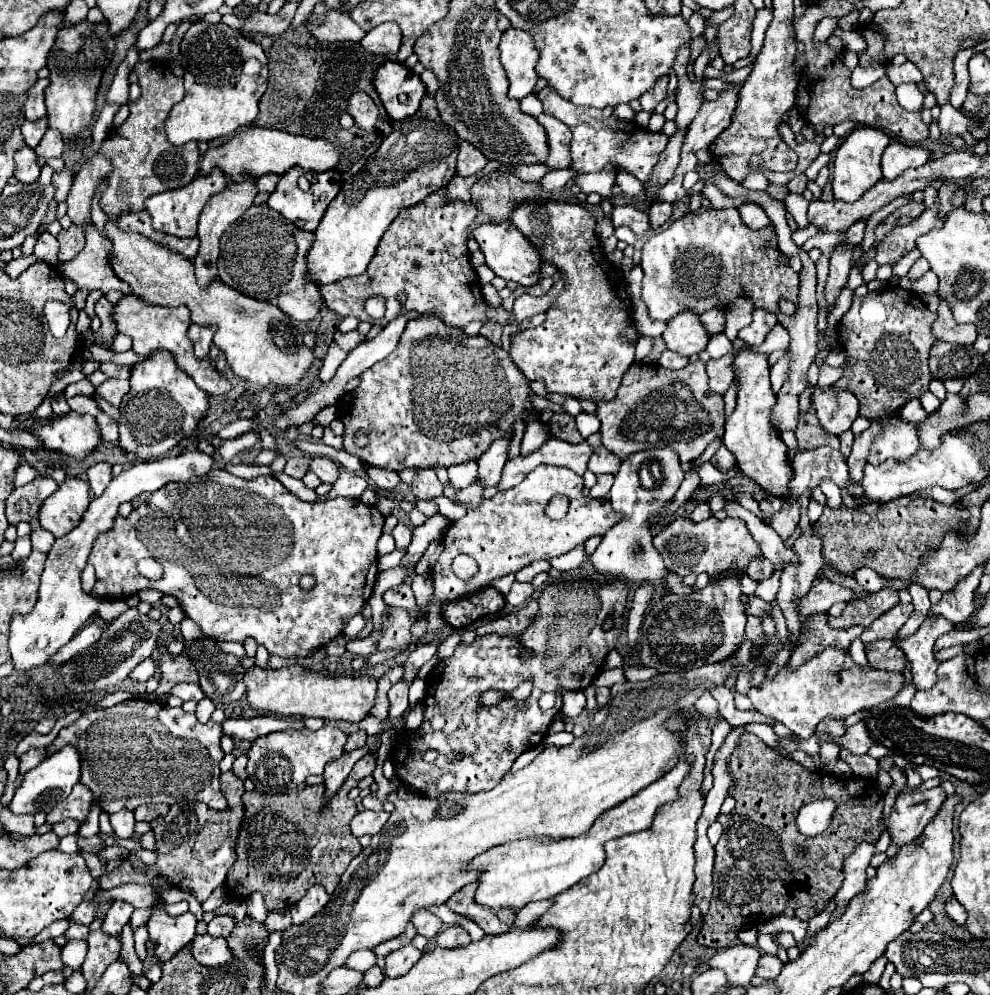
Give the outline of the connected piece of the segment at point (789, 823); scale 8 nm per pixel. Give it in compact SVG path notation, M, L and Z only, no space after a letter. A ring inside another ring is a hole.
M743 733L737 753L733 753L729 763L731 777L735 787L731 789L731 797L737 801L735 809L729 815L719 815L719 823L723 825L723 835L715 847L715 871L713 871L713 899L709 911L703 915L701 931L697 935L699 945L725 949L735 939L743 927L761 925L777 915L783 913L785 907L799 909L799 907L813 907L821 913L827 903L833 899L837 889L841 887L841 861L853 853L853 849L861 843L875 843L885 825L883 825L883 795L877 789L875 779L863 777L837 777L835 773L827 773L823 769L809 771L803 765L795 763L793 759L781 757L773 749L769 749L759 737L751 733ZM831 799L835 801L835 813L831 819L829 829L825 829L817 837L807 837L799 833L795 819L799 809L805 803Z

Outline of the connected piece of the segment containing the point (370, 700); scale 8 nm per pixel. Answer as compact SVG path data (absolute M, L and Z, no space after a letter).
M297 663L281 667L277 671L261 669L255 665L245 673L245 685L247 685L247 701L255 711L259 711L261 715L281 713L289 719L321 717L333 721L361 723L369 715L377 697L377 681L369 675L327 677L317 671L305 669Z

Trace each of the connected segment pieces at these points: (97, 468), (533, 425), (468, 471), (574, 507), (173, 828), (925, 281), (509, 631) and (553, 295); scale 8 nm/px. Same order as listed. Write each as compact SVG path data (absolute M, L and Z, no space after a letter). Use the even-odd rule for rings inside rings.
M97 463L87 471L87 477L89 477L89 485L91 485L95 497L99 497L107 489L107 485L113 477L111 475L111 465L109 463Z
M533 417L527 421L527 429L521 441L521 455L529 455L533 453L537 447L541 447L545 443L545 439L549 439L549 429L547 425L541 425L539 421L535 421Z
M469 461L465 465L451 465L447 471L449 471L449 487L465 489L473 483L473 477L477 475L477 463Z
M539 465L517 487L485 499L479 509L469 509L461 519L453 521L443 535L445 549L433 567L435 597L431 605L443 605L447 601L455 601L457 597L475 593L477 589L487 587L493 579L507 573L517 573L537 559L549 561L551 557L569 553L573 547L583 545L593 535L605 535L615 523L621 521L621 513L611 509L609 499L593 499L583 495L581 483L583 477L575 475L571 469ZM557 493L565 493L571 499L569 513L561 521L553 521L543 513L549 499ZM459 553L471 555L479 563L477 575L469 581L455 577L451 569L451 563Z
M233 771L221 773L221 791L227 799L225 811L213 811L203 803L175 803L171 805L169 813L151 821L151 831L155 833L155 851L157 863L145 865L143 871L137 871L127 859L115 871L103 875L101 889L113 889L121 883L143 883L151 885L155 877L169 877L173 887L191 893L199 903L203 903L215 887L225 883L225 873L229 865L237 859L233 853L233 845L237 841L237 833L243 819L243 801L241 795L245 793L243 781L235 777Z
M931 271L923 277L923 279L919 279L919 281L911 281L909 277L901 277L899 279L899 283L897 283L899 287L905 287L907 291L913 291L913 293L935 293L937 291L937 285L939 285L939 281L937 281L937 275L933 275Z
M531 599L525 607L505 615L505 617L499 617L499 619L493 619L489 623L483 623L479 625L475 631L477 635L487 635L487 633L497 633L497 635L519 635L535 617L539 605L535 599Z
M557 281L553 283L551 291L541 295L541 297L531 297L531 295L521 295L515 299L515 305L513 305L513 319L515 323L521 323L523 319L531 317L531 315L537 315L537 313L545 313L551 305L553 299L557 299L557 295L561 293L563 289L563 281Z

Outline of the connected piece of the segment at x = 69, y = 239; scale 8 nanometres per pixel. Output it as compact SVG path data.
M71 225L69 229L61 229L57 241L59 241L59 261L71 261L85 247L83 229L77 225Z

